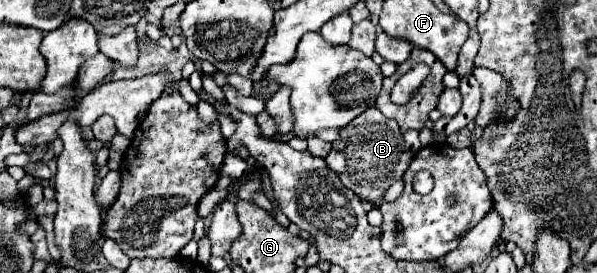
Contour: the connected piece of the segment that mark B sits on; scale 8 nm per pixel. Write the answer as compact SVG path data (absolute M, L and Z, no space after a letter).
M369 107L347 127L341 129L341 137L333 143L333 149L327 155L325 163L339 175L341 183L351 189L359 199L371 205L379 205L391 183L407 171L411 159L413 155L405 153L403 133L399 125L383 117L375 107Z

